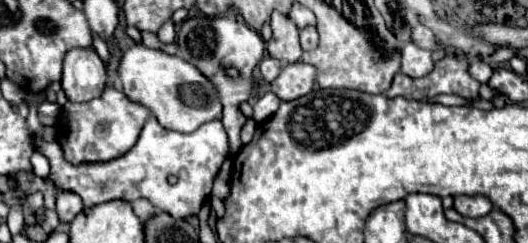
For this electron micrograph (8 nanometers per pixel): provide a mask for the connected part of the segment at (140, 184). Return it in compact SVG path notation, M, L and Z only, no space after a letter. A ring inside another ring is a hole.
M151 115L147 119L137 143L125 155L115 157L111 161L73 165L73 163L67 163L67 159L63 155L63 149L59 147L57 141L43 141L43 139L37 141L37 151L43 153L49 159L49 163L51 163L51 173L49 175L51 175L53 183L57 183L65 191L77 193L83 199L85 207L95 207L99 203L107 203L107 201L115 201L115 199L129 201L129 203L137 201L137 199L147 199L155 209L167 211L175 219L185 219L185 217L197 215L201 205L211 195L213 179L217 177L223 161L229 155L229 139L227 139L227 133L223 129L223 123L217 121L217 119L203 123L203 127L195 129L193 133L179 133L179 131L169 131L169 129L161 127L159 121ZM169 177L175 177L177 181L169 183Z

